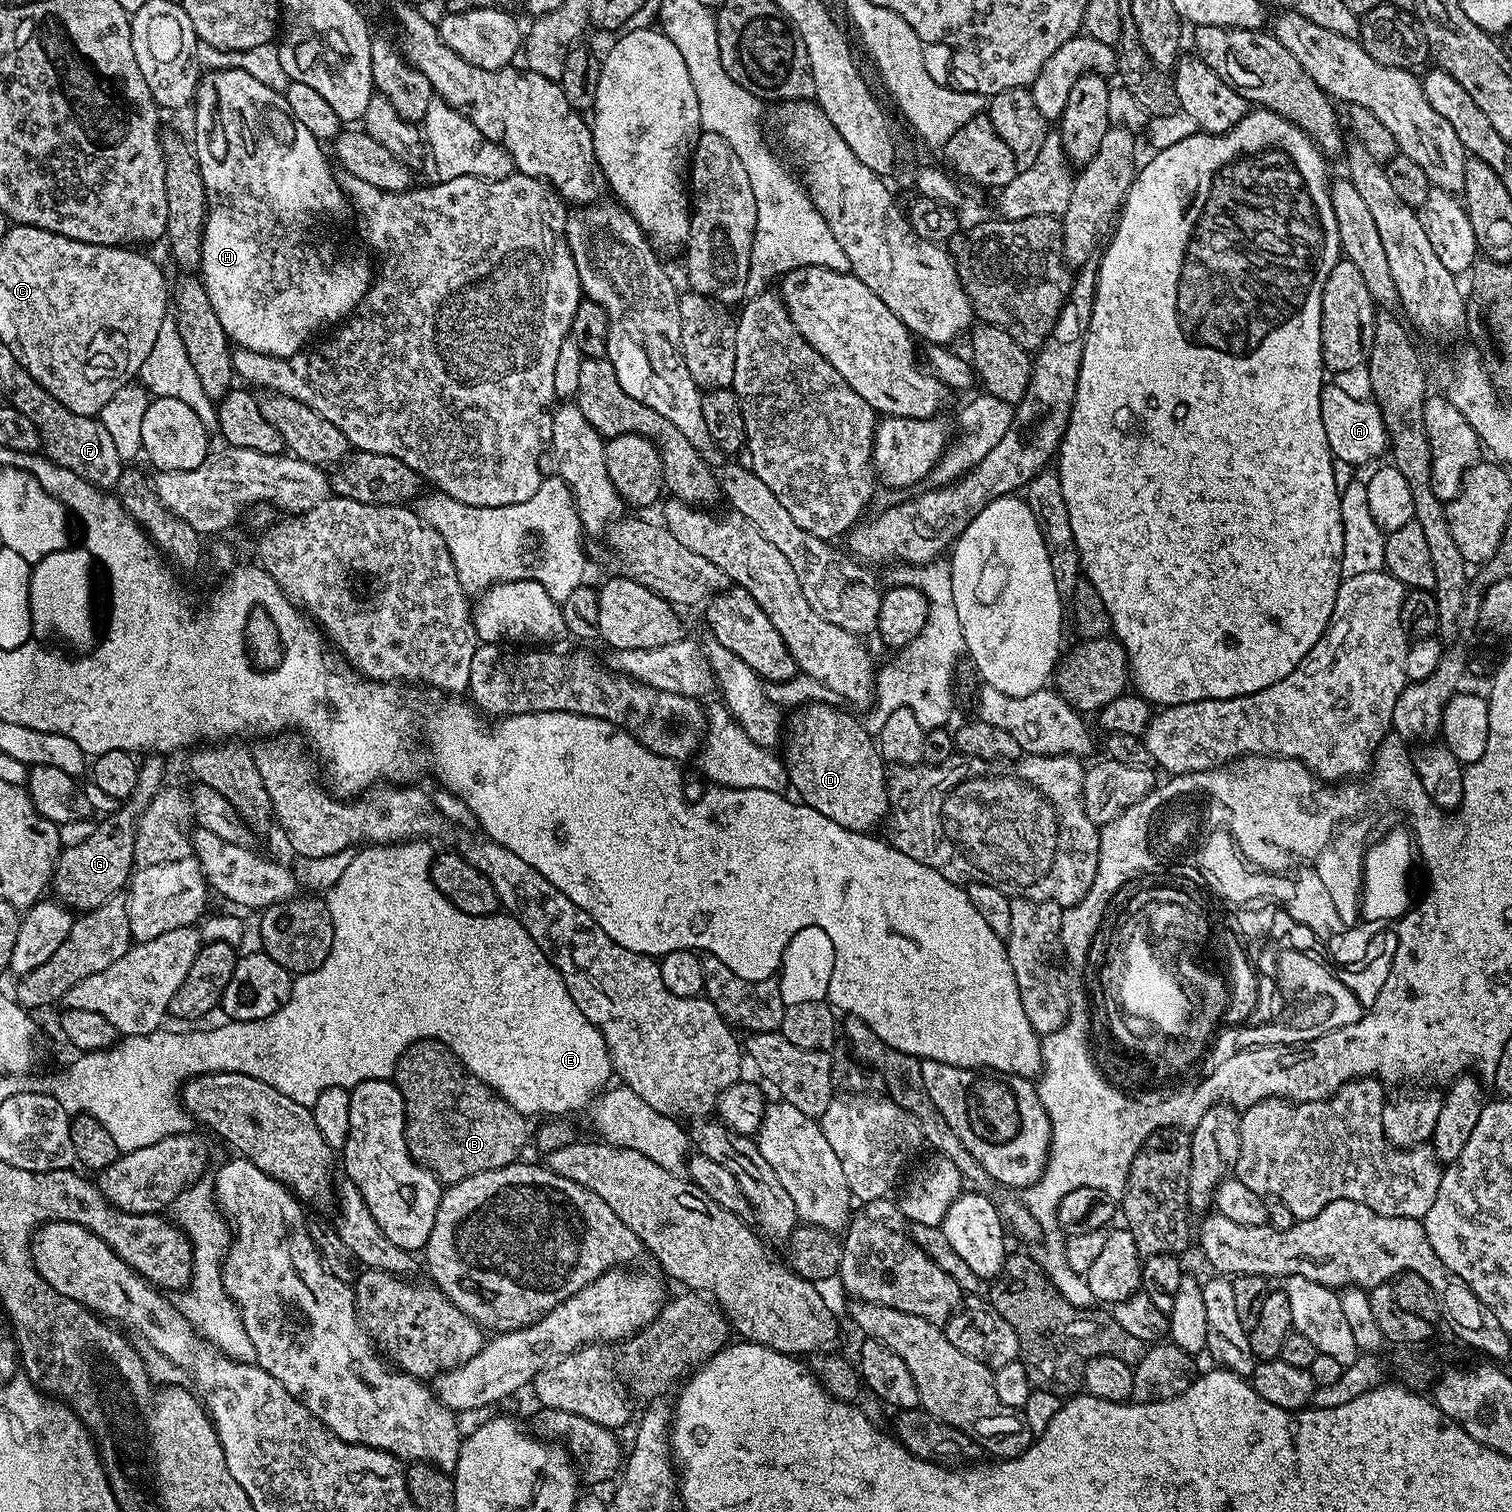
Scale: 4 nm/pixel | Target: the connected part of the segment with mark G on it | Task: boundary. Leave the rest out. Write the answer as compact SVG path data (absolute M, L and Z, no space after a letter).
M148 754L139 761L138 786L133 790L130 799L118 811L103 817L101 824L93 827L90 838L86 842L78 842L78 846L70 846L61 851L60 859L52 869L50 881L51 891L59 903L83 914L102 906L113 899L120 887L129 883L134 872L134 838L136 837L136 821L148 809L148 803L159 796L164 784L164 760L160 754Z

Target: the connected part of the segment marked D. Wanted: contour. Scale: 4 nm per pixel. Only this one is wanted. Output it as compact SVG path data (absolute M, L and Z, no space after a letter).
M809 703L803 705L799 710L793 711L790 716L790 732L792 728L792 741L788 745L783 745L784 752L782 751L782 759L785 768L788 769L788 782L791 791L794 793L803 803L808 804L814 810L818 810L818 814L826 814L826 818L830 818L830 822L838 822L838 826L846 826L846 830L854 830L855 832L871 833L875 824L883 825L885 823L888 814L888 782L889 777L884 776L884 769L886 769L886 763L883 757L880 755L880 750L877 741L874 739L873 733L869 732L863 723L858 719L855 720L848 712L843 712L840 708L835 708L835 703Z

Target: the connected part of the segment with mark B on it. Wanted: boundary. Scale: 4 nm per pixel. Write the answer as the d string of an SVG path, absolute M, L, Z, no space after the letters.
M420 1040L416 1044L411 1044L408 1049L400 1056L400 1061L396 1064L396 1075L394 1083L397 1090L402 1094L404 1099L404 1137L408 1143L408 1149L416 1163L428 1168L439 1178L441 1185L451 1186L462 1182L466 1178L470 1178L479 1172L489 1172L490 1170L498 1170L505 1168L511 1164L517 1163L521 1159L520 1156L524 1152L524 1147L530 1144L530 1132L528 1136L528 1124L530 1124L529 1117L523 1116L518 1110L514 1110L514 1106L510 1106L510 1102L502 1099L493 1088L486 1086L486 1082L482 1082L465 1068L464 1064L450 1049L439 1040Z

